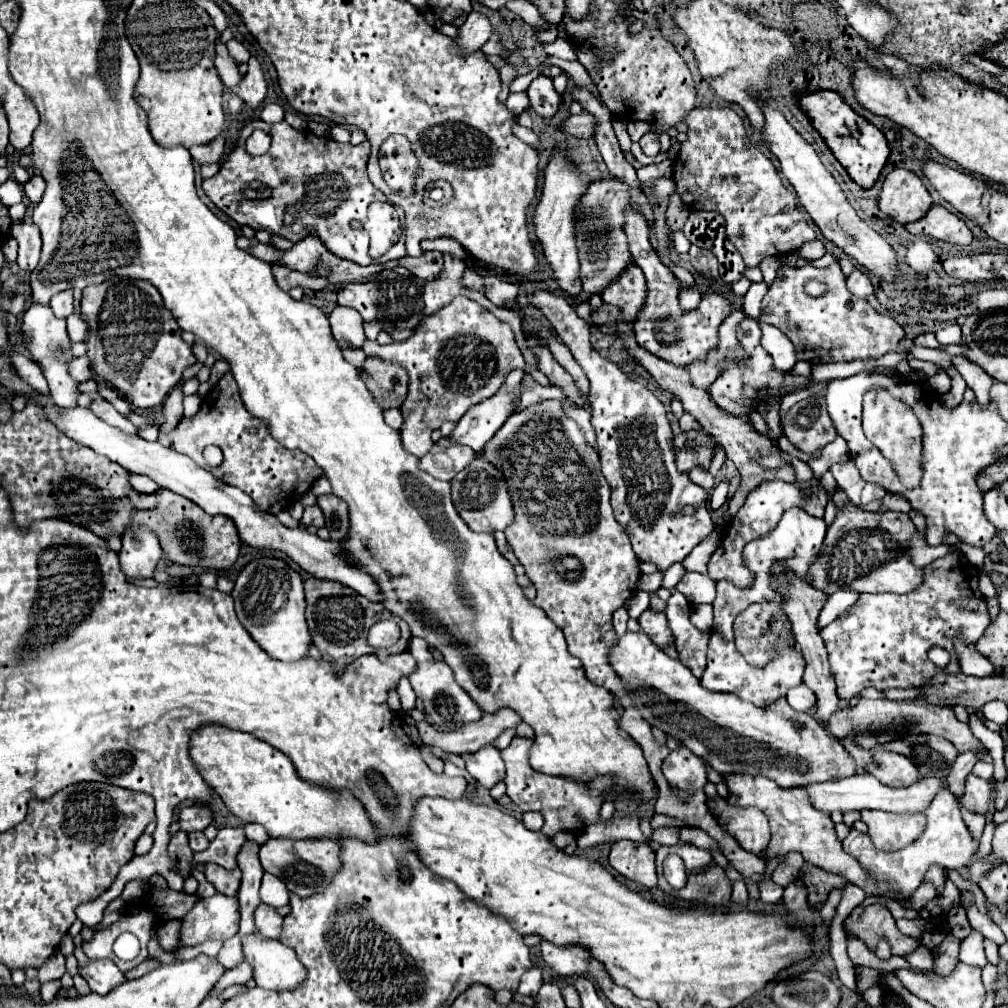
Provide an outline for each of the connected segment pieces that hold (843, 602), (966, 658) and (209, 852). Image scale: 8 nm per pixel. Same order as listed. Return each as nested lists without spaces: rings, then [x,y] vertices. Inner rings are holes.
[[[840,589],[840,591],[832,593],[832,597],[828,599],[826,607],[822,609],[822,613],[818,617],[818,631],[824,629],[840,611],[846,611],[858,597],[860,597],[860,593],[854,589]]]
[[[962,637],[954,639],[954,647],[956,653],[960,657],[960,665],[962,665],[962,673],[966,675],[974,675],[974,677],[990,677],[992,675],[992,663],[988,663],[986,657],[982,657],[978,651],[972,651],[970,645],[966,645],[962,641]]]
[[[224,827],[218,831],[218,837],[210,843],[210,847],[202,853],[194,855],[192,867],[196,865],[204,865],[204,863],[216,863],[228,869],[236,867],[236,855],[240,851],[240,847],[244,845],[246,835],[242,829],[230,829]]]

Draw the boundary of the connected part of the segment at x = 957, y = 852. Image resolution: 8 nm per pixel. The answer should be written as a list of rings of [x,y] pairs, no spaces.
[[[940,791],[924,815],[928,819],[928,829],[926,829],[928,835],[922,833],[922,837],[920,837],[920,841],[916,841],[916,845],[908,845],[908,849],[902,849],[900,853],[880,853],[878,849],[872,849],[870,837],[856,829],[850,829],[850,833],[842,841],[842,845],[844,845],[846,853],[850,853],[852,857],[858,857],[858,863],[864,869],[868,869],[880,881],[880,885],[898,887],[898,889],[902,889],[902,893],[908,893],[908,895],[914,893],[922,885],[924,875],[932,865],[944,865],[946,869],[956,869],[964,879],[972,879],[974,883],[978,883],[980,877],[986,873],[986,869],[990,869],[992,863],[986,857],[972,861],[974,853],[978,849],[978,841],[972,839],[966,823],[962,821],[958,801],[954,799],[954,795],[950,791]]]

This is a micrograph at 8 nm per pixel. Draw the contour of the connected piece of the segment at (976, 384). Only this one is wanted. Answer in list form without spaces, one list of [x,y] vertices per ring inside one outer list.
[[[954,357],[954,367],[958,369],[958,373],[964,377],[964,381],[968,383],[968,387],[974,391],[976,400],[982,405],[986,405],[990,401],[990,387],[994,383],[994,379],[976,363],[964,359],[964,357]]]

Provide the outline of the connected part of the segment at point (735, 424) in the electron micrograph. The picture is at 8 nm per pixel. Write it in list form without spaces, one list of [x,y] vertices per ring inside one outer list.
[[[632,329],[626,331],[626,333],[622,333],[622,339],[624,339],[624,347],[628,349],[630,357],[632,357],[636,363],[640,363],[640,365],[654,377],[654,381],[656,381],[664,391],[670,391],[672,395],[676,395],[676,397],[682,401],[684,411],[690,413],[690,415],[702,425],[702,429],[704,429],[714,441],[718,441],[718,443],[724,447],[728,459],[730,459],[730,461],[736,465],[736,469],[740,471],[740,475],[742,475],[740,489],[736,491],[736,495],[734,495],[734,497],[730,499],[730,503],[728,503],[728,515],[730,515],[730,519],[736,517],[738,509],[744,505],[746,493],[752,491],[752,489],[756,489],[756,487],[762,485],[764,481],[780,479],[780,481],[786,481],[786,483],[796,483],[796,475],[794,475],[792,467],[788,467],[788,465],[784,465],[784,463],[780,461],[780,449],[776,449],[768,437],[758,435],[758,431],[754,431],[754,427],[748,425],[746,419],[742,419],[742,417],[732,417],[732,415],[722,413],[722,411],[712,403],[712,399],[708,397],[708,393],[706,393],[704,389],[692,387],[690,381],[688,381],[688,371],[686,371],[686,367],[668,365],[668,363],[660,361],[658,357],[654,357],[652,353],[640,351],[640,345],[636,343]]]

